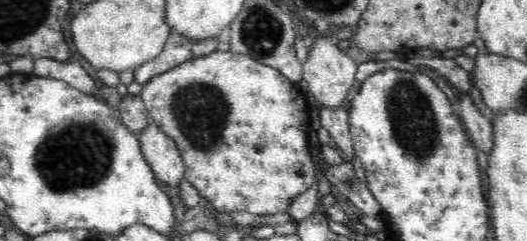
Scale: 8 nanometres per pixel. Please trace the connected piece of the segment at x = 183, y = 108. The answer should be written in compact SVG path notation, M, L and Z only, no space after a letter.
M214 51L205 57L194 58L158 74L142 86L141 97L144 101L150 120L172 138L181 152L185 166L185 179L194 186L198 193L212 205L213 211L250 212L253 215L275 215L278 212L289 212L293 199L304 195L316 184L315 166L309 149L310 113L312 108L306 95L299 90L298 84L288 80L279 70L266 66L253 58L232 51Z

